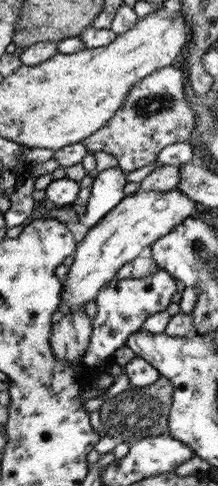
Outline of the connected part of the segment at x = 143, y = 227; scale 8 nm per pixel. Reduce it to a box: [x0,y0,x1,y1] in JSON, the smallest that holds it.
[52,187,196,324]

